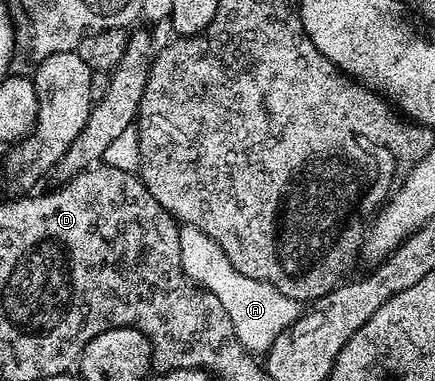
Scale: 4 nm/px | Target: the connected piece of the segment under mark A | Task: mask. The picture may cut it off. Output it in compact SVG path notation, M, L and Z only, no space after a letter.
M184 225L179 232L179 243L183 271L192 282L213 292L213 296L221 300L221 308L225 308L233 324L235 338L247 350L265 352L283 330L299 319L301 303L296 298L285 296L285 292L273 288L268 282L253 280L237 272L223 249L196 226Z

